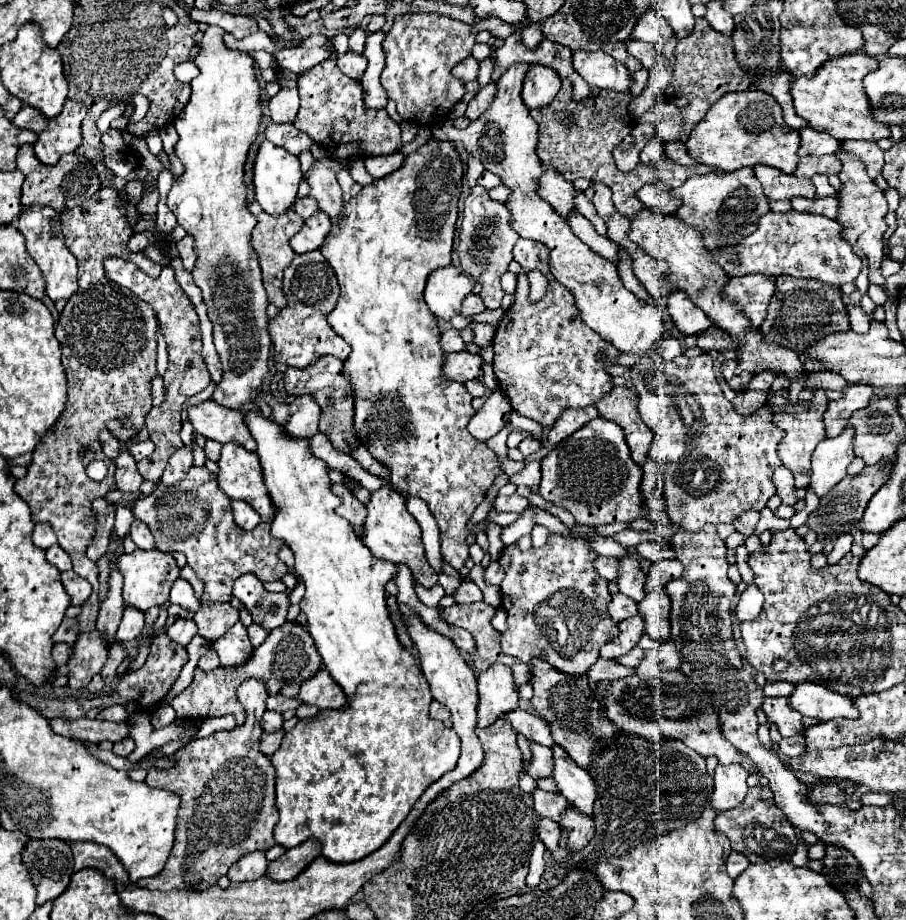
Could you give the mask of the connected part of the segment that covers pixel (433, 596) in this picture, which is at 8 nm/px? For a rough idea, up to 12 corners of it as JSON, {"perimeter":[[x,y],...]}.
{"perimeter":[[416,585],[416,593],[424,605],[436,607],[444,597],[440,585],[432,589]]}

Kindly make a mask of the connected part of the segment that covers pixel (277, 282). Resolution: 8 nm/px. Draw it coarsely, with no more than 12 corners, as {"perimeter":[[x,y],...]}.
{"perimeter":[[294,211],[256,217],[252,249],[268,301],[282,309],[282,271],[292,261],[290,237],[304,219]]}

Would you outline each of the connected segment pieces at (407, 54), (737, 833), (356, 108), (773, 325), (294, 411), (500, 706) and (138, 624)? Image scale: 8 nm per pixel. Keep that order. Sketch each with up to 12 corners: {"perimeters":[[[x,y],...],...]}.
{"perimeters":[[[398,15],[382,87],[402,119],[436,125],[462,99],[452,67],[470,57],[470,25]],[[750,787],[714,827],[750,863],[790,861],[800,843],[768,787]],[[330,55],[298,77],[294,127],[340,161],[394,155],[400,125],[368,109]],[[776,277],[760,335],[804,355],[844,333],[838,287]],[[312,395],[290,403],[284,429],[292,437],[318,433],[322,409]],[[512,669],[478,675],[478,725],[518,707]],[[124,609],[116,639],[120,643],[144,633],[144,613]]]}

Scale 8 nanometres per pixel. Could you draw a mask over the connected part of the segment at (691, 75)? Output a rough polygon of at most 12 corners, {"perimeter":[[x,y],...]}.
{"perimeter":[[696,19],[664,91],[684,135],[716,99],[746,91],[732,37]]}

